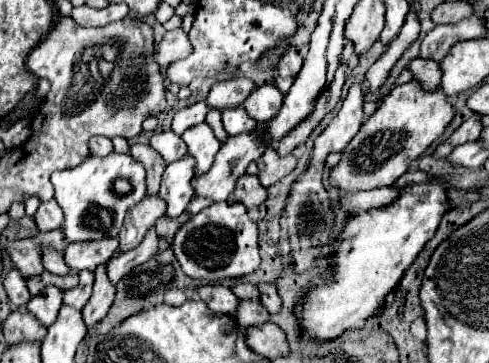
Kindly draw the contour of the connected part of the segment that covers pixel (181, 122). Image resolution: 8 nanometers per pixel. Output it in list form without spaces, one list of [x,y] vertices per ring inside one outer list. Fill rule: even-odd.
[[[197,102],[197,104],[193,104],[193,106],[187,106],[187,108],[179,110],[179,112],[175,114],[175,118],[173,118],[173,126],[171,126],[173,132],[175,132],[177,136],[181,136],[187,128],[193,128],[193,126],[205,122],[207,110],[209,110],[209,108],[207,108],[205,102]]]

